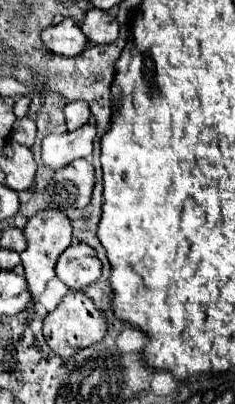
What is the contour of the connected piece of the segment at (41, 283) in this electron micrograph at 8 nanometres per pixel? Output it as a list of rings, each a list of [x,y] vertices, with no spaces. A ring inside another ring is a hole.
[[[45,209],[35,213],[27,225],[25,225],[25,241],[27,241],[27,249],[21,253],[21,263],[25,267],[25,279],[29,285],[29,291],[33,295],[33,301],[39,301],[45,285],[51,277],[55,277],[55,263],[59,259],[59,255],[69,247],[71,243],[71,225],[69,219],[61,213],[61,211],[53,211],[53,209]]]

